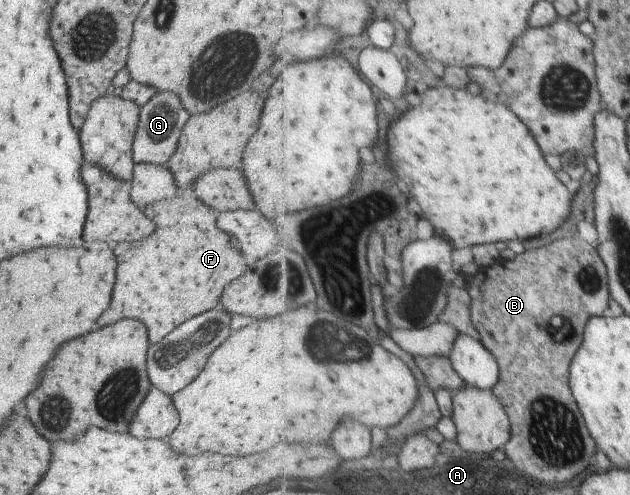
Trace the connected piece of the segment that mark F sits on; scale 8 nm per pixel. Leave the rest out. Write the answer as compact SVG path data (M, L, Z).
M189 195L155 201L145 207L145 215L155 223L155 231L147 239L115 245L115 259L117 259L115 285L111 291L109 307L97 319L97 327L109 325L123 317L137 319L143 325L147 321L147 339L149 339L149 343L154 344L161 341L181 321L215 307L223 287L229 281L237 279L245 271L245 261L229 245L229 237L215 229L215 215L201 201L197 201Z

